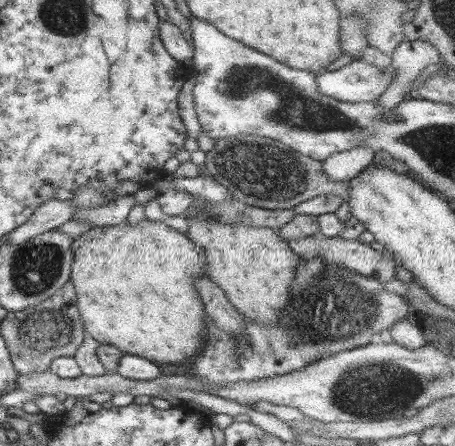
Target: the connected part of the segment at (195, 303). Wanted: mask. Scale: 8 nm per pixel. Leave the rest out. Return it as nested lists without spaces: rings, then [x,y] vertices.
[[[124,221],[120,225],[94,227],[87,232],[82,233],[76,240],[74,239],[71,245],[74,262],[72,263],[72,272],[70,280],[76,286],[76,298],[78,310],[84,323],[85,332],[94,337],[99,344],[108,344],[118,347],[125,355],[132,354],[140,356],[140,358],[147,358],[156,364],[176,364],[176,362],[188,360],[192,356],[196,356],[204,341],[206,341],[206,328],[204,317],[206,317],[206,310],[198,290],[196,290],[196,279],[200,275],[205,274],[206,258],[200,246],[190,242],[188,250],[184,250],[182,256],[180,252],[172,252],[174,248],[168,248],[168,244],[160,246],[158,243],[150,242],[148,238],[140,237],[140,234],[135,231],[132,222]]]

